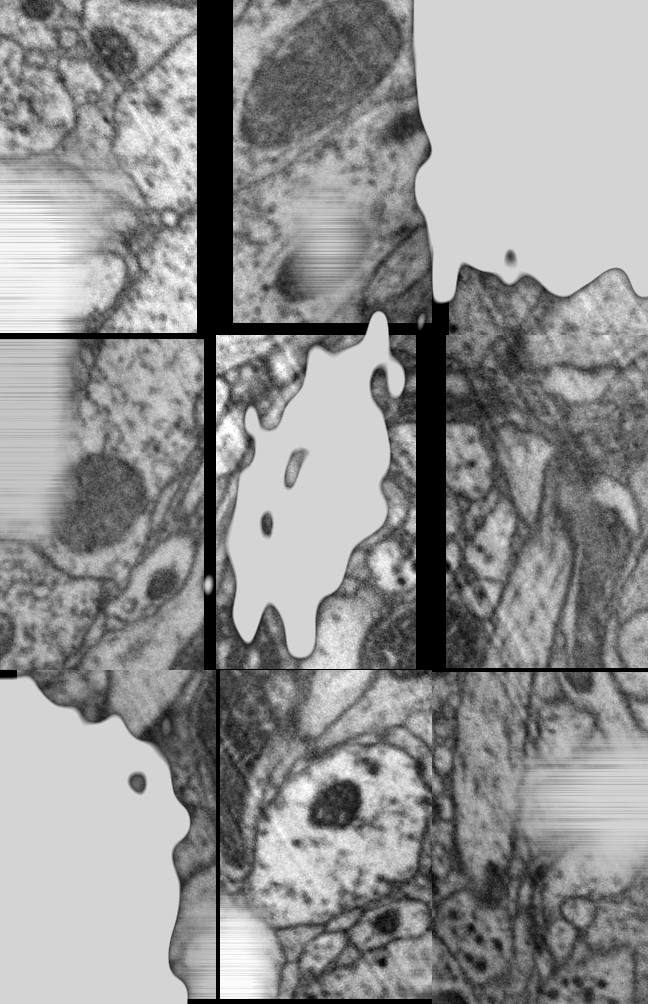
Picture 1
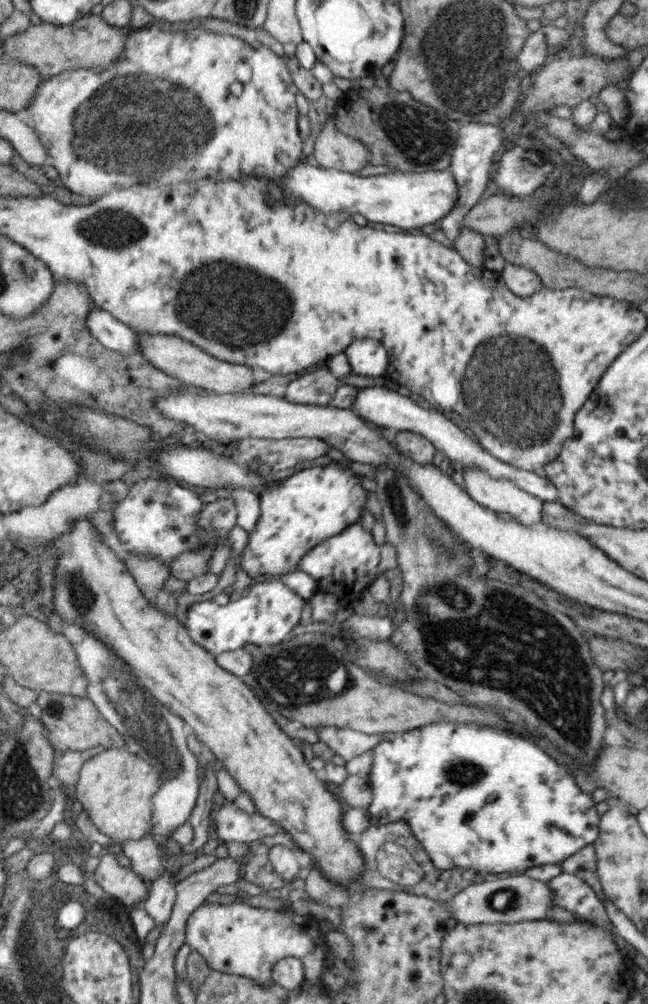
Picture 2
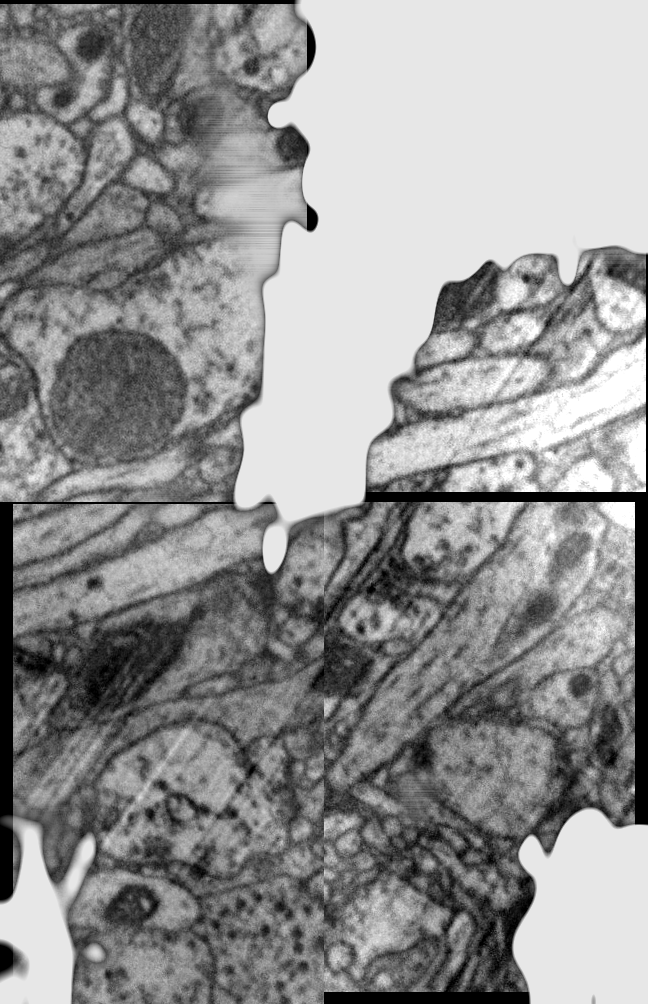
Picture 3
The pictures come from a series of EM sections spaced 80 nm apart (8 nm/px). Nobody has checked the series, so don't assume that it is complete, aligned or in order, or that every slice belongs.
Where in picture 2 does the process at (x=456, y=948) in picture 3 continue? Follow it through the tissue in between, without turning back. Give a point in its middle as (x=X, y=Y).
(x=159, y=905)

